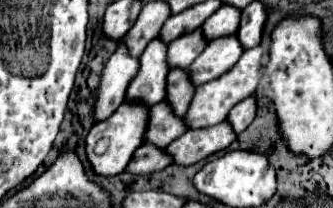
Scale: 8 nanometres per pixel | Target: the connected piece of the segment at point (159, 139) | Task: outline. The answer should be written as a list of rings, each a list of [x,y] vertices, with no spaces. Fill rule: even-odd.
[[[161,101],[149,109],[149,119],[147,119],[147,131],[145,131],[145,141],[165,149],[171,141],[175,141],[179,135],[187,131],[185,123],[181,117],[171,115],[171,107],[167,107],[167,101]]]

